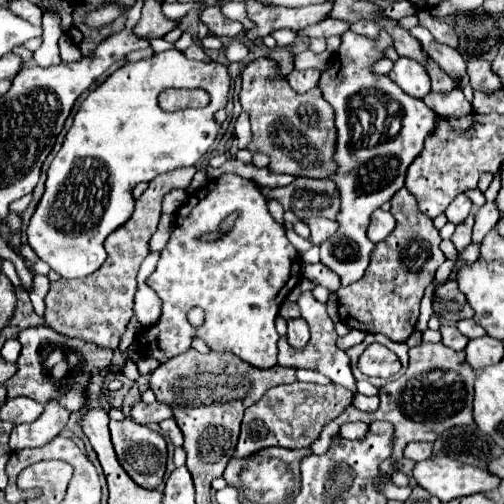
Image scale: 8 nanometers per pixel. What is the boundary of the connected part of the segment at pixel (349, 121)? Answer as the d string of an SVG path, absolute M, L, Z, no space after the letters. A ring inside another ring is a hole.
M348 30L342 36L342 44L334 54L336 62L322 72L318 88L322 96L330 102L336 112L336 154L334 162L338 166L332 182L340 194L340 212L336 216L342 230L328 238L320 246L322 262L340 276L342 286L348 286L364 276L374 244L366 238L366 228L370 214L380 208L384 202L390 202L392 196L404 186L406 170L416 160L416 154L424 150L424 138L432 134L432 122L438 114L430 110L422 100L410 98L392 82L386 74L374 74L374 62L384 58L386 48L392 46L386 30L380 30L378 38L368 38ZM380 94L398 102L398 112L388 118L386 106L380 102ZM362 106L362 108L358 108ZM396 124L396 130L392 126Z

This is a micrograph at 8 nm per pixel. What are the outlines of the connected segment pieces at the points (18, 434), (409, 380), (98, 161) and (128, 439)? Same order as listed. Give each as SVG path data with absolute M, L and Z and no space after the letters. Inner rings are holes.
M46 402L42 416L32 424L18 424L12 430L12 450L36 448L44 446L52 438L60 434L60 430L68 422L68 410L60 406L60 402Z
M426 344L410 348L410 366L402 378L388 382L379 389L380 408L376 412L362 412L354 404L344 410L338 418L328 422L324 430L320 432L320 438L312 442L310 450L314 454L324 454L330 446L330 440L334 434L338 434L340 424L344 422L374 422L374 420L386 420L392 422L396 434L392 440L392 458L382 464L384 472L392 474L392 480L396 486L408 486L408 476L398 472L394 462L402 458L402 450L408 442L416 440L436 440L444 430L452 426L468 426L472 424L472 396L474 396L474 378L476 372L468 366L464 352L456 352L452 348L446 348L444 344Z
M166 50L154 54L152 58L128 62L116 72L112 72L100 86L96 86L88 98L80 104L74 122L64 138L64 144L48 168L48 180L42 200L28 224L28 244L52 270L62 278L84 278L96 272L104 260L104 240L114 230L124 226L134 212L132 190L138 182L154 180L156 176L194 166L212 146L218 136L220 124L214 122L214 112L226 106L226 94L230 88L230 78L226 66L218 62L196 62L188 60L178 50ZM166 88L204 88L210 94L210 104L206 108L188 108L178 112L164 112L158 106L158 94Z
M124 418L122 422L110 420L110 434L112 434L112 444L116 450L118 462L130 474L130 478L136 480L136 484L146 490L160 486L164 470L166 470L166 458L168 458L164 436L148 426L132 422L130 418Z

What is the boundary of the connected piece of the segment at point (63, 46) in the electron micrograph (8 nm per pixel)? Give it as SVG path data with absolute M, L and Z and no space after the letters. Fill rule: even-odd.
M60 38L60 42L58 42L58 46L60 46L60 56L62 56L62 62L76 62L76 60L80 60L82 58L82 54L80 54L80 48L76 48L76 44L74 42L68 42L68 38Z

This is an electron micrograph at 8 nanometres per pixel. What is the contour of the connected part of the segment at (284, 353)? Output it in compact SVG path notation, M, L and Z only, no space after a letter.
M302 292L298 302L300 306L300 314L302 318L306 318L306 322L310 324L310 340L308 340L308 346L304 346L304 350L296 350L294 346L290 346L286 336L282 336L278 340L278 364L282 366L294 366L294 368L312 368L312 370L320 370L322 374L326 374L332 384L340 384L348 390L354 390L354 394L358 392L356 390L356 380L352 376L352 370L350 370L350 358L344 350L340 350L336 346L336 332L334 332L334 324L330 320L330 316L326 314L326 304L320 304L318 300L314 300L312 292Z

